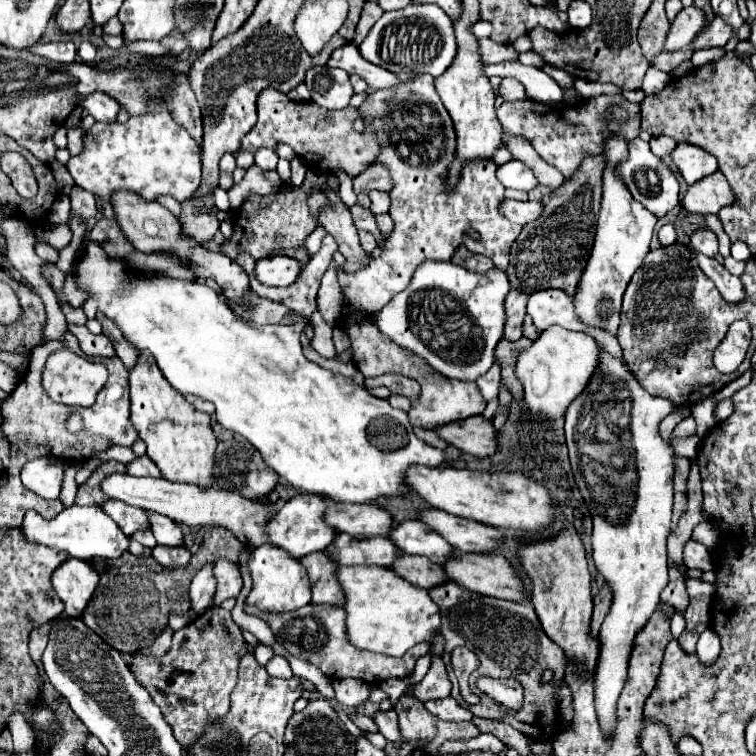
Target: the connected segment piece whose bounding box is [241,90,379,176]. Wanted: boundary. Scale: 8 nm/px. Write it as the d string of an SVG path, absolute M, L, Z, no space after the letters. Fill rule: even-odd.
M263 90L257 98L259 122L245 134L241 150L255 154L259 148L277 150L279 143L293 146L295 152L303 154L303 158L315 164L321 170L341 168L349 176L357 176L375 160L375 152L379 152L379 144L371 140L371 132L359 134L353 130L353 120L357 116L355 108L343 110L327 110L319 108L315 102L295 102L275 90Z

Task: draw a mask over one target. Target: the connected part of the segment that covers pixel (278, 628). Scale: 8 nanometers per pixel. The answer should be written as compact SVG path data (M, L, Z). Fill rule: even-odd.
M307 604L299 610L277 614L277 620L271 616L265 616L267 622L275 622L273 634L279 638L279 642L287 648L291 656L299 656L311 664L315 664L325 676L329 678L361 678L365 682L381 682L387 678L405 678L413 672L417 658L425 656L429 652L429 644L421 642L415 644L409 652L405 652L401 658L391 658L383 654L363 652L349 644L343 628L345 612L341 606L327 606L327 604Z

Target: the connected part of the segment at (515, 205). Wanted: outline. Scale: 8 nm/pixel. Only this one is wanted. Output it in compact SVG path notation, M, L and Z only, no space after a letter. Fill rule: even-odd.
M503 198L501 204L499 204L499 212L507 220L511 220L515 224L521 224L521 226L523 224L529 224L535 218L539 218L541 208L543 206L539 202L531 202L531 200L521 202L521 200L511 200L511 198Z

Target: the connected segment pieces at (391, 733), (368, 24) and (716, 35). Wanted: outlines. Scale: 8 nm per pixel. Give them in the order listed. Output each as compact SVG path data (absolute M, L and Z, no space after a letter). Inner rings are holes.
M377 710L375 716L373 716L373 720L379 724L379 732L381 732L387 740L391 740L391 742L401 742L401 740L403 740L403 738L399 736L397 716L395 716L393 710L387 710L387 712Z
M367 2L367 8L363 8L363 16L357 24L357 34L353 38L353 44L359 46L363 42L363 38L369 34L369 30L373 28L373 24L383 16L383 10L377 2Z
M713 18L713 20L695 36L695 40L693 40L693 50L725 46L729 38L731 38L731 28L729 28L721 18Z

